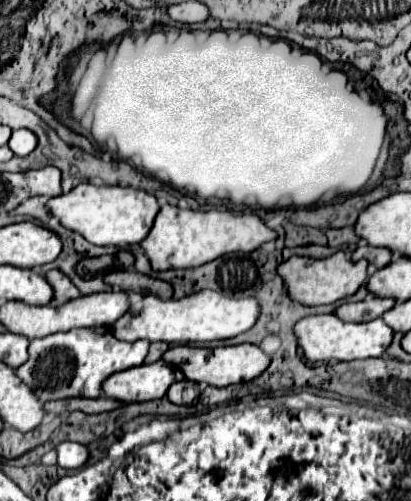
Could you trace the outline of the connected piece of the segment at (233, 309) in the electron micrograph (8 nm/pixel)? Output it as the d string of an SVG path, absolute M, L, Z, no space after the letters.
M199 290L181 300L161 300L155 296L145 296L141 302L131 304L127 314L123 314L113 326L111 332L117 340L135 342L209 342L209 340L225 340L233 338L245 330L249 330L259 314L259 304L254 296L223 296L214 290Z

